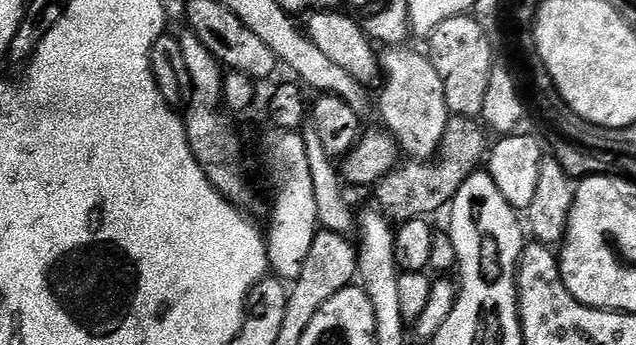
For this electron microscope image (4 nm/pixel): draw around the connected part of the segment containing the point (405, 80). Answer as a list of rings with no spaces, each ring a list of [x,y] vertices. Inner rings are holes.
[[[390,48],[380,58],[384,75],[382,95],[378,98],[378,114],[391,138],[414,160],[429,160],[438,150],[440,140],[448,128],[446,103],[439,94],[440,83],[425,53],[413,54],[407,48]],[[386,78],[386,83],[385,82]]]

